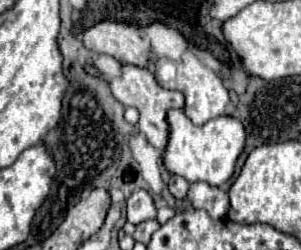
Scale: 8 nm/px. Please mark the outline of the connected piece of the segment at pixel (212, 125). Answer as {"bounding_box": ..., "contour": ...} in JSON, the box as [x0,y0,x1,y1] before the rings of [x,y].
{"bounding_box":[162,109,246,187],"contour":[[[170,109],[166,121],[170,125],[170,137],[168,137],[168,145],[162,153],[162,161],[164,161],[164,167],[172,175],[180,175],[190,183],[206,181],[216,187],[220,187],[224,181],[228,181],[232,177],[238,155],[242,153],[242,147],[246,141],[244,127],[236,117],[222,115],[222,117],[210,119],[204,125],[194,125],[184,115],[182,109]]]}

